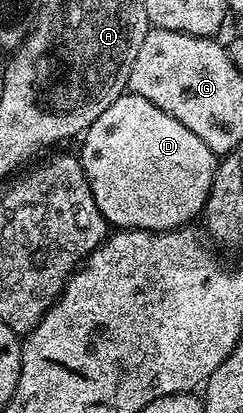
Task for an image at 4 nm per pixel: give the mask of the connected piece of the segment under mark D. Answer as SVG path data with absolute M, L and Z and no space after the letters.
M130 91L123 93L105 112L97 115L97 119L93 119L93 123L82 134L82 141L83 146L77 150L77 156L79 162L83 164L85 179L89 183L89 191L93 191L93 199L108 226L114 227L116 230L147 229L150 233L162 233L165 229L190 226L191 220L194 217L196 220L202 214L213 183L217 154L209 147L205 147L205 143L201 143L201 139L197 139L197 135L193 135L193 131L189 131L189 127L185 127L185 123L177 123L177 119L173 119L173 115L165 115L165 111L161 111L161 107L153 107L153 103L149 103L149 99L141 99L141 95Z

